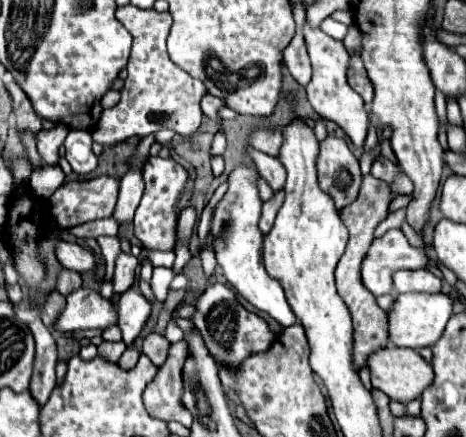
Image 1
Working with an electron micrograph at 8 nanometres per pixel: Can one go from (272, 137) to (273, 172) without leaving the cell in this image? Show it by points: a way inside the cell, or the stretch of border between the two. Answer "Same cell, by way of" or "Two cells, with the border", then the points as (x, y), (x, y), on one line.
Two cells, with the border (251, 147), (253, 149), (265, 152), (266, 154), (276, 156)

